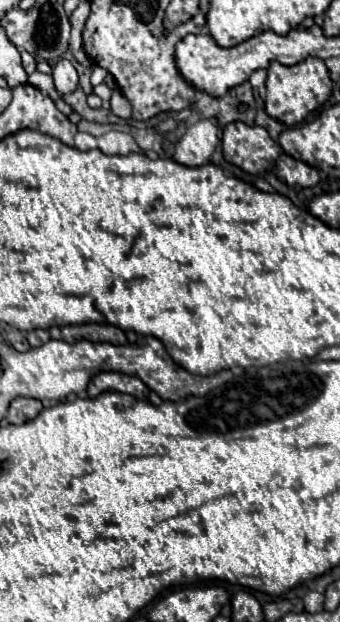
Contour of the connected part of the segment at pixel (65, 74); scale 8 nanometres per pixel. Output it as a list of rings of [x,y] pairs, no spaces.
[[[60,59],[56,63],[56,67],[52,71],[52,79],[54,79],[54,85],[56,85],[58,93],[62,93],[62,95],[70,95],[70,93],[74,93],[78,89],[76,69],[66,59]]]

